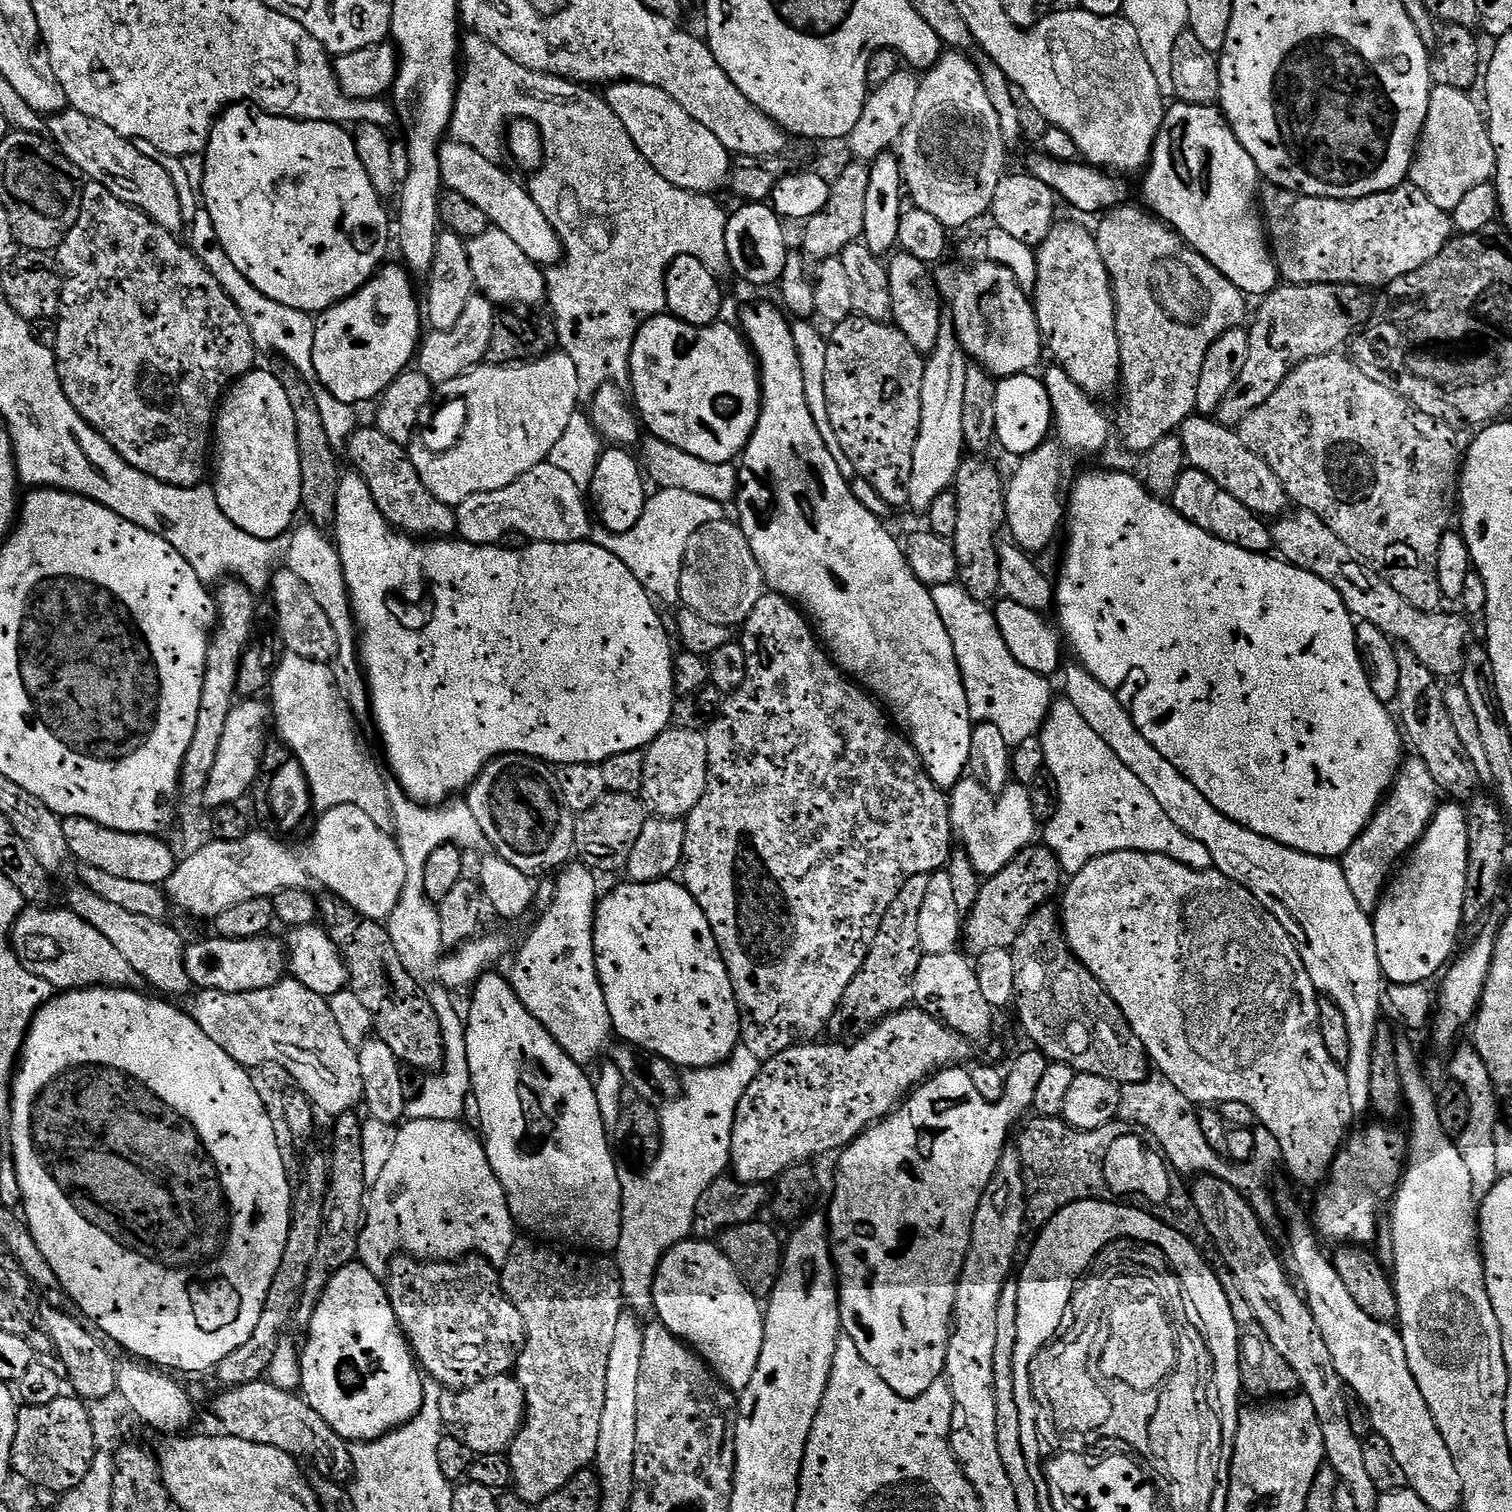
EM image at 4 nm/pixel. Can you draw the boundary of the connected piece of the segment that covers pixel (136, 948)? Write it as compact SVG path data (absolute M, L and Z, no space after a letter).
M79 882L73 884L66 901L68 911L78 914L82 922L90 922L90 926L94 926L98 934L103 934L126 957L126 962L130 962L130 966L134 966L134 970L142 974L145 985L153 984L157 988L155 989L157 993L168 998L184 995L187 997L193 991L194 985L190 974L186 974L184 961L186 940L180 937L178 929L171 928L164 920L142 918L142 914L130 914L124 908L106 902L106 898L98 898L94 890L85 888L83 884Z

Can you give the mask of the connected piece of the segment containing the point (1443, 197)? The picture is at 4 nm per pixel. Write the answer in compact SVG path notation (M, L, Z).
M1443 82L1433 87L1426 122L1416 142L1416 155L1412 158L1412 169L1408 172L1408 180L1411 184L1418 186L1418 190L1422 190L1422 194L1426 194L1430 202L1434 202L1434 206L1438 206L1443 212L1449 214L1472 187L1489 183L1496 170L1496 151L1488 133L1485 113L1481 105L1479 108L1470 97L1468 92Z

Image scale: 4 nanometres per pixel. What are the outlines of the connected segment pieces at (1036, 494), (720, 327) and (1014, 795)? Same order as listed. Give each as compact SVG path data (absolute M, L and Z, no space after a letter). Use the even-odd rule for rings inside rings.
M1051 366L1052 368L1048 368L1045 372L1042 372L1042 379L1044 385L1046 386L1046 390L1050 394L1050 402L1052 403L1052 419L1054 421L1054 438L1049 438L1044 441L1043 444L1040 444L1033 452L1028 452L1024 456L1019 457L1018 463L1020 464L1016 468L1016 473L1013 474L1012 477L1007 477L1006 487L1004 490L1004 522L1006 525L1006 532L1009 532L1011 543L1017 544L1023 552L1027 552L1029 554L1037 554L1036 552L1044 552L1048 547L1052 544L1052 539L1056 536L1056 531L1061 531L1062 525L1066 520L1066 480L1064 484L1064 475L1068 472L1068 463L1071 462L1072 456L1092 456L1095 452L1100 452L1104 448L1104 443L1108 440L1108 424L1110 428L1110 420L1107 420L1104 417L1104 412L1099 408L1097 401L1093 399L1093 397L1088 396L1077 384L1074 382L1074 378L1070 378L1070 374L1066 374L1066 370L1062 370L1058 366Z
M671 314L647 320L638 330L630 354L630 396L651 435L694 454L694 458L702 458L702 462L731 464L743 453L760 417L760 373L745 337L724 323L699 328Z
M965 778L950 789L952 809L952 831L955 839L962 843L962 851L974 864L974 870L987 878L998 874L1023 849L1038 836L1038 822L1034 818L1034 806L1030 806L1027 787L1009 783L1003 792L995 796L987 792L977 780Z

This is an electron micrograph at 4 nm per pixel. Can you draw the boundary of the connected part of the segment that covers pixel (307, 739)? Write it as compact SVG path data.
M285 651L283 653L283 655L281 655L279 657L278 663L276 664L276 666L275 666L273 672L272 672L270 693L271 692L272 692L272 704L270 703L270 708L271 708L271 711L274 713L275 723L276 723L276 720L277 720L278 723L280 723L280 728L281 728L280 736L281 736L281 738L284 739L286 743L288 743L289 750L292 751L294 755L296 755L296 756L293 756L295 763L300 764L302 766L302 770L306 774L306 778L308 779L308 790L309 790L309 792L312 793L311 807L313 809L315 809L315 811L317 813L322 813L322 812L325 812L326 810L330 810L334 806L346 806L347 804L353 804L354 806L358 806L358 810L362 810L364 813L366 813L366 815L369 818L371 818L374 821L374 826L378 826L379 828L381 828L381 830L383 830L383 832L392 832L394 825L393 825L393 822L392 822L392 807L390 806L390 800L388 798L388 790L389 790L389 787L390 787L389 783L384 782L385 773L382 771L382 768L381 768L382 773L380 773L380 768L379 768L378 765L376 765L375 758L372 757L370 753L368 753L367 746L364 745L364 744L360 744L360 736L359 736L358 733L356 733L356 723L358 723L357 717L354 715L351 706L349 706L349 704L347 704L347 702L342 698L342 694L340 693L340 691L338 690L338 686L334 682L334 674L332 673L331 667L329 667L329 665L327 663L325 663L325 661L323 661L323 660L311 660L310 658L302 658L302 654L294 654L293 652Z

